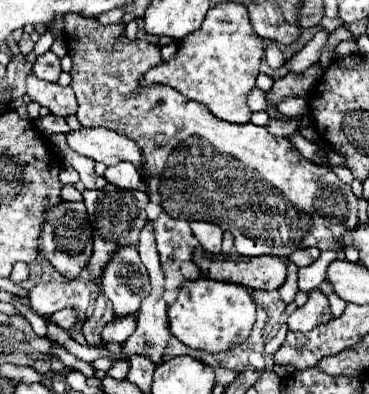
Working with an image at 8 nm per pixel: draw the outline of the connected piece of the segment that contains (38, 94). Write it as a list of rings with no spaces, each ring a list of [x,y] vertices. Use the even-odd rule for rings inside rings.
[[[29,75],[27,95],[57,117],[69,117],[77,113],[77,101],[71,87],[61,87],[57,83],[41,81],[35,75]]]

